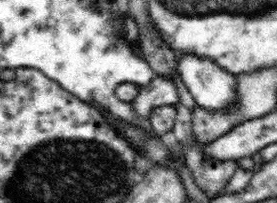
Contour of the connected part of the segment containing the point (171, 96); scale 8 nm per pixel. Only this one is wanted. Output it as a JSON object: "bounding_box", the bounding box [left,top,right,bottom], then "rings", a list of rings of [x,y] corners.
{"bounding_box":[130,76,178,117],"rings":[[[155,76],[147,86],[142,86],[140,93],[138,93],[138,99],[134,99],[130,104],[137,115],[149,117],[150,111],[154,107],[172,105],[178,102],[176,84],[167,77]]]}

